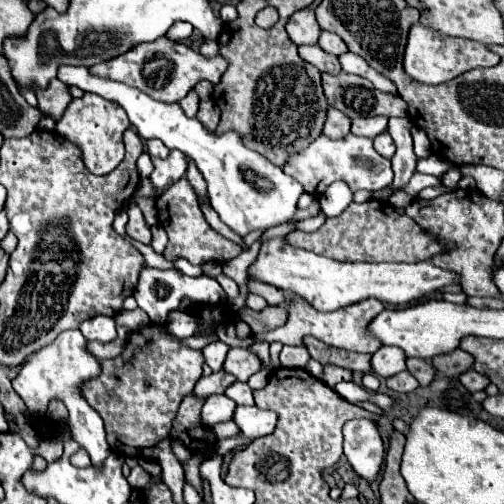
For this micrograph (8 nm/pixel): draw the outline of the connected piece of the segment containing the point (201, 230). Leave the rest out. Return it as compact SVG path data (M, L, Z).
M186 177L178 179L172 183L156 201L158 207L158 221L168 233L168 245L164 249L166 259L176 259L176 257L186 257L192 265L200 265L204 261L216 261L216 263L226 263L234 259L236 255L242 253L242 247L236 245L234 241L228 241L220 233L216 233L208 221L204 219L204 213L196 201L196 191L188 183Z

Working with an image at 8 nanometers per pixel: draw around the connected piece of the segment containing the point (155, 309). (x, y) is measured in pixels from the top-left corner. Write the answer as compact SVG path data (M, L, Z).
M144 267L144 271L140 273L140 281L134 289L134 297L138 301L138 307L144 309L148 313L148 317L156 323L164 323L166 315L174 309L180 307L182 299L190 299L194 303L222 303L226 301L226 293L222 291L220 283L212 277L188 277L178 269L154 269L154 267Z

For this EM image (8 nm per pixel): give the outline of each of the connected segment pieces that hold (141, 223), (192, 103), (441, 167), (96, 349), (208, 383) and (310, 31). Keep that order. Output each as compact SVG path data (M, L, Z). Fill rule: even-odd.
M132 199L128 201L126 211L128 211L128 217L130 217L130 219L128 219L128 225L126 225L126 233L128 233L132 239L140 241L140 243L150 243L150 239L152 239L150 227L146 225L142 211L136 207L136 203L134 203Z
M190 91L190 93L180 101L180 105L182 105L182 109L184 109L184 113L186 113L188 117L196 117L198 105L200 105L200 99L198 99L196 91Z
M432 155L432 157L428 157L428 159L420 159L416 171L420 171L420 173L430 173L430 175L440 177L440 175L444 175L448 169L452 169L452 163L450 163L450 161L444 161L444 159Z
M117 337L110 343L100 343L99 341L88 342L88 351L92 353L97 359L106 360L113 359L121 355L125 342Z
M224 371L212 373L212 375L208 375L208 377L202 377L202 379L196 383L194 395L206 399L206 397L210 397L210 395L214 395L214 393L224 393L226 387L232 385L234 381L236 381L236 377L234 377L234 375L228 375L228 373L224 373Z
M310 9L296 11L286 23L286 31L296 45L314 45L320 37L320 25L316 23L314 11Z

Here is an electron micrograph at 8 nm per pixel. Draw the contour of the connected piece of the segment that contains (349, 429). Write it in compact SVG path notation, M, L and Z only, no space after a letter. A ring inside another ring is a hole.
M354 419L344 427L344 455L352 469L368 483L376 481L384 461L384 443L370 419Z

